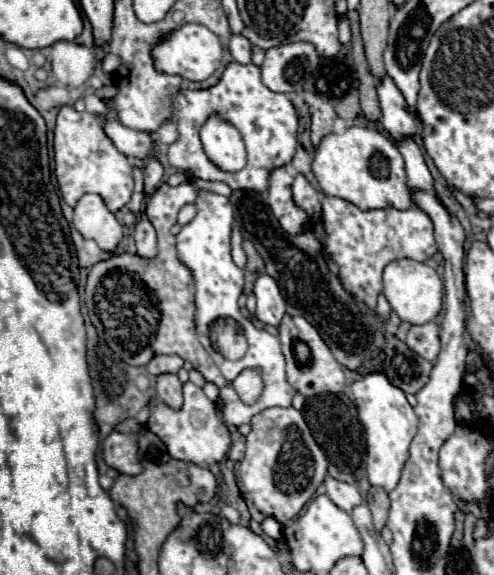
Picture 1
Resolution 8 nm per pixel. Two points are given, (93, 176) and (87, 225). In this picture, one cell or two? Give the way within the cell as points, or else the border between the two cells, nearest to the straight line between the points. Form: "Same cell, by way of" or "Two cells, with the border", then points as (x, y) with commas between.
Two cells, with the border (73, 208), (84, 195), (96, 194), (102, 197), (106, 207), (115, 214)

